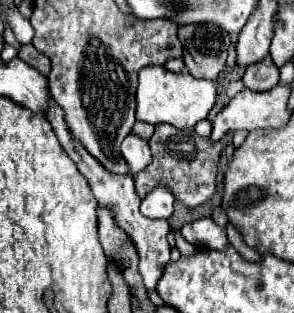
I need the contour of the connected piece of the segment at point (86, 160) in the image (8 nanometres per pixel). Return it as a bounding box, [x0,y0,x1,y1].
[47,95,169,289]

